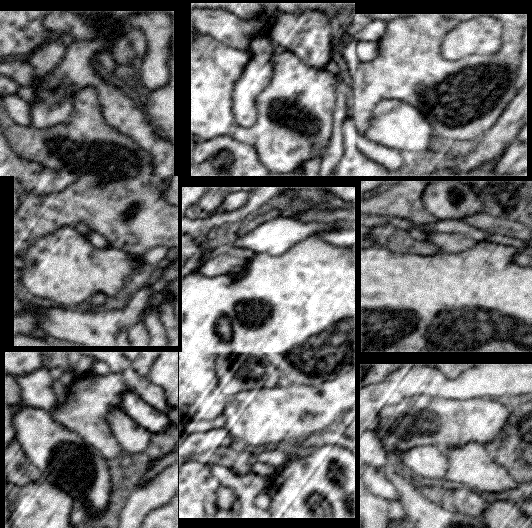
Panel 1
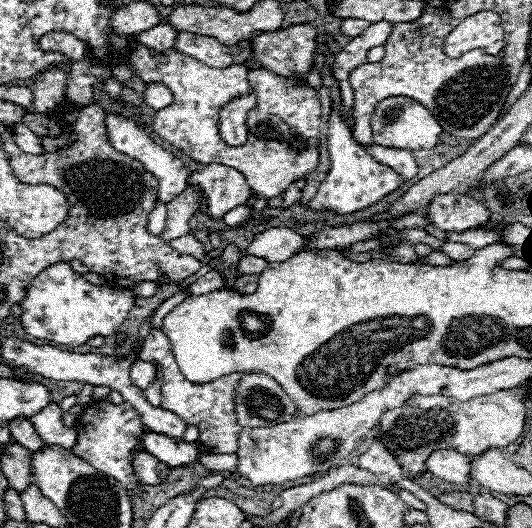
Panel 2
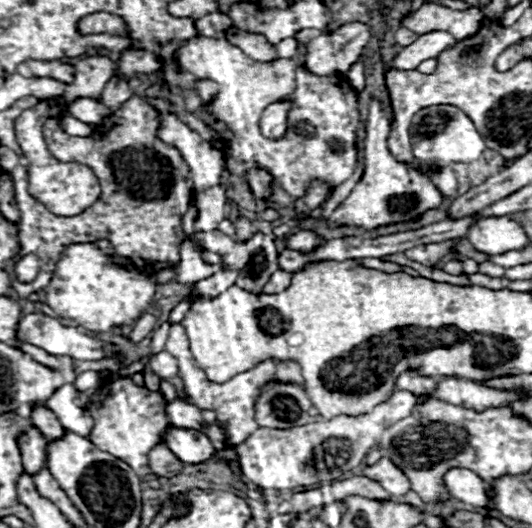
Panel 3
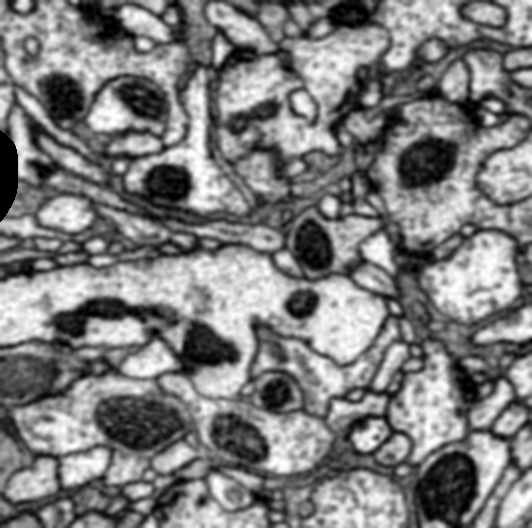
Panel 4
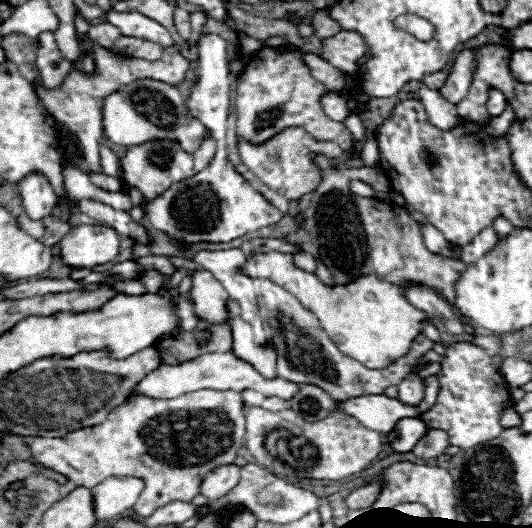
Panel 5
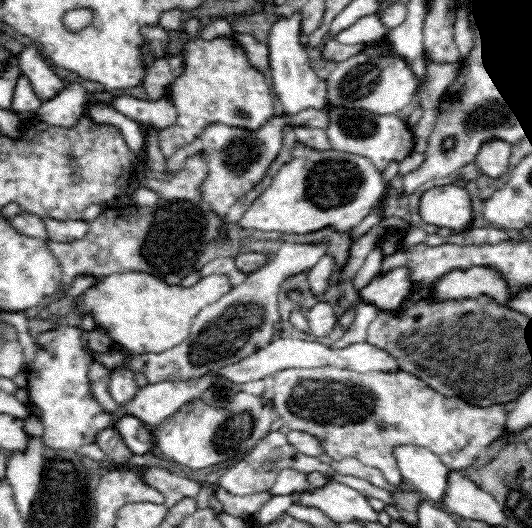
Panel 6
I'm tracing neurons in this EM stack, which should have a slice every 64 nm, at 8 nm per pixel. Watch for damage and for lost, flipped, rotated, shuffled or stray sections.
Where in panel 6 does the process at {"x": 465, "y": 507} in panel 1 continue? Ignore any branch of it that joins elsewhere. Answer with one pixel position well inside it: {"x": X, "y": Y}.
{"x": 431, "y": 520}

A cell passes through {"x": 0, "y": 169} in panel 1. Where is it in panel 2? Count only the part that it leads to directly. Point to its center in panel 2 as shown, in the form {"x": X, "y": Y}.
{"x": 31, "y": 211}

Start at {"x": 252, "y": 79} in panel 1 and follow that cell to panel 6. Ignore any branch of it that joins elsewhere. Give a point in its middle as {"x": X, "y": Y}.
{"x": 161, "y": 114}

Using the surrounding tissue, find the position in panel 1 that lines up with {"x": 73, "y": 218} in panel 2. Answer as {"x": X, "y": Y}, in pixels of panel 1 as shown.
{"x": 80, "y": 180}

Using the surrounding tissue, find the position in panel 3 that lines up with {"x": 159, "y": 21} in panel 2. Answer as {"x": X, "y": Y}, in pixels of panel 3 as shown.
{"x": 210, "y": 12}

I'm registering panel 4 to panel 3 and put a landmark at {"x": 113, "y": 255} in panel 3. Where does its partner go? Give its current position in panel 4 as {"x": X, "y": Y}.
{"x": 455, "y": 242}

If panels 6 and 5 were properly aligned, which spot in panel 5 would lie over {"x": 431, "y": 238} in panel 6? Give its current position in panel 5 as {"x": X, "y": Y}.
{"x": 97, "y": 281}

